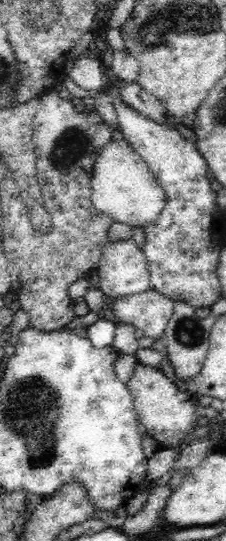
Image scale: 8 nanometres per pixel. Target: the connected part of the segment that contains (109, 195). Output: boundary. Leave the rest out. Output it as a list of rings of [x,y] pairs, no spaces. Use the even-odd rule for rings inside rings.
[[[110,141],[92,167],[92,203],[102,219],[128,227],[148,227],[166,207],[166,193],[144,157],[126,141]]]

